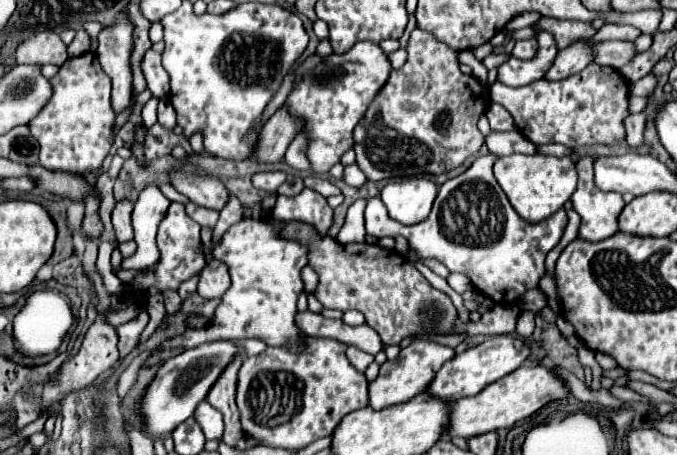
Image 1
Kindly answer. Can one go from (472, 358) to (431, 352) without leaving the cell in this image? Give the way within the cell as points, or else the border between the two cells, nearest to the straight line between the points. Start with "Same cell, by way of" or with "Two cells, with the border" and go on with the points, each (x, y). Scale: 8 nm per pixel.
Two cells, with the border (427, 392), (429, 385), (431, 385), (437, 373), (441, 370), (441, 367), (456, 355)

